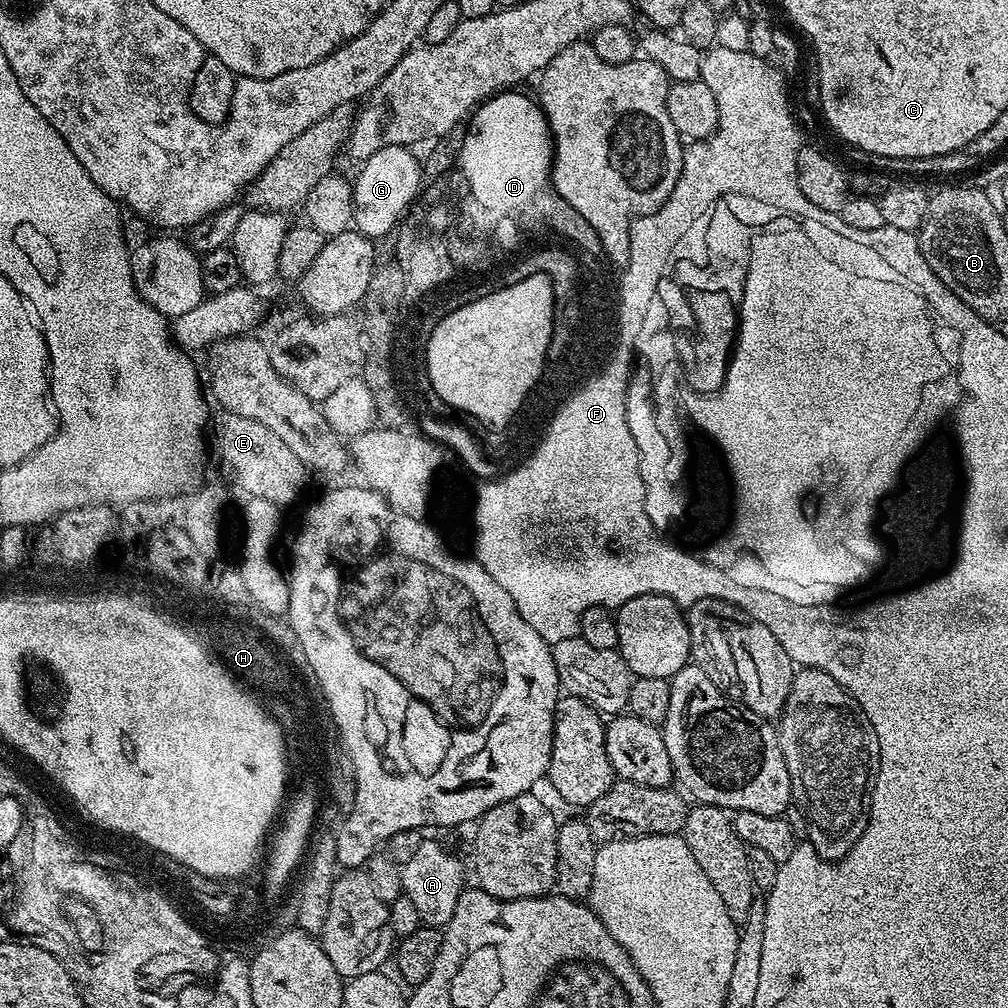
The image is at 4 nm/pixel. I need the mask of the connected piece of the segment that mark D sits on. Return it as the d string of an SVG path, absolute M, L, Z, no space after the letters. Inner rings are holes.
M497 93L496 102L480 113L457 162L463 164L467 180L472 182L472 188L476 188L488 208L496 208L496 212L504 212L504 216L516 216L516 220L524 220L524 224L548 224L548 228L560 228L564 236L580 240L580 236L584 236L584 228L588 228L588 232L594 232L594 228L558 194L551 182L554 145L544 112L533 99L514 93Z

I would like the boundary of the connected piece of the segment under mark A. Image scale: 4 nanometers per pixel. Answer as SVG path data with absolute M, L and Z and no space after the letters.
M421 839L418 851L412 855L400 869L402 878L402 894L414 902L418 909L421 925L443 929L454 914L454 906L458 906L458 898L464 893L464 868L460 860L452 852L447 852L436 840Z

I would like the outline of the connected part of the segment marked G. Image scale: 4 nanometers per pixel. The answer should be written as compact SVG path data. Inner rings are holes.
M387 144L382 150L370 154L370 158L359 165L360 173L354 176L352 185L352 222L355 231L369 238L387 237L411 209L422 191L422 164L418 158L416 161L412 151L411 147L402 144Z

